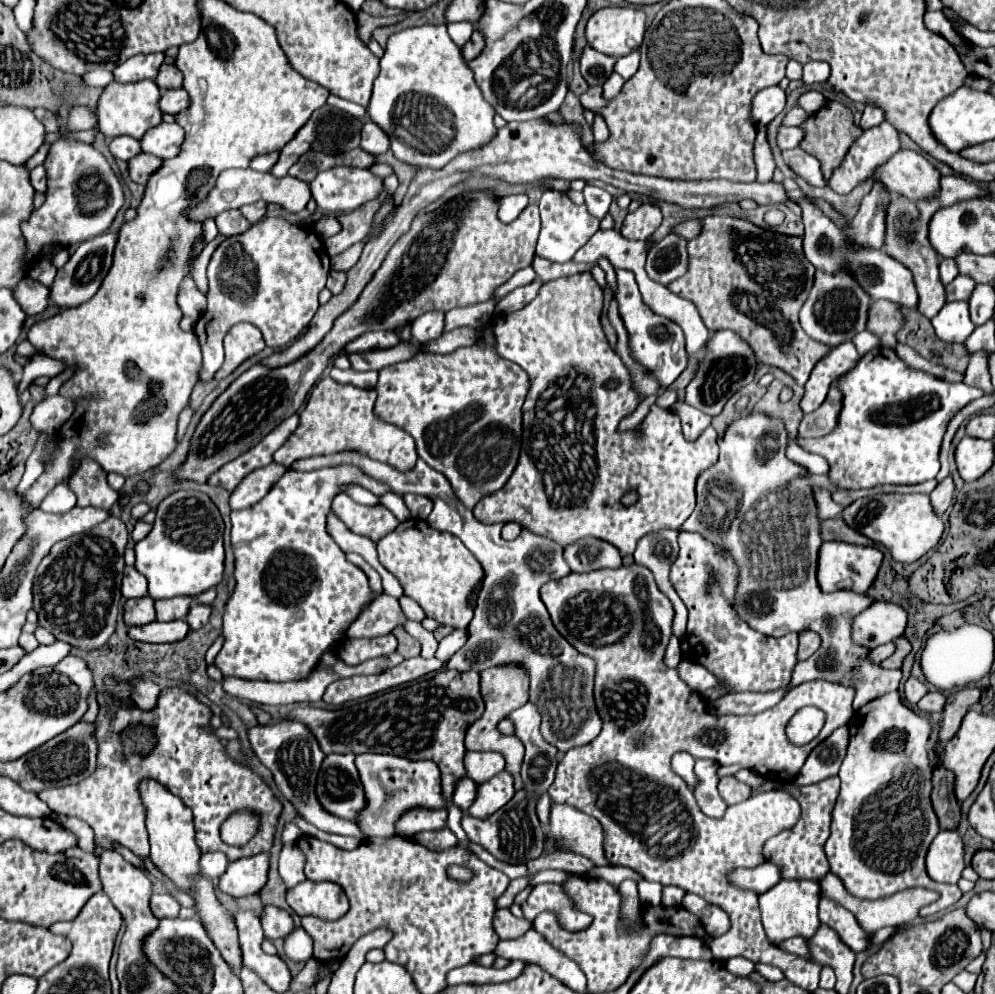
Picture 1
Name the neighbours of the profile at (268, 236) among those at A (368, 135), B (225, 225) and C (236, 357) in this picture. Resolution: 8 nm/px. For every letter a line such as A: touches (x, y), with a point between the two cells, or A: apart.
A: apart
B: touches (236, 234)
C: touches (227, 332)

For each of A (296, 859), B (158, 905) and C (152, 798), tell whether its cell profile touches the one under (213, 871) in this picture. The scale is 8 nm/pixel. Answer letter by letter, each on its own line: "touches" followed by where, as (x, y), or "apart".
A: apart
B: apart
C: touches (198, 864)

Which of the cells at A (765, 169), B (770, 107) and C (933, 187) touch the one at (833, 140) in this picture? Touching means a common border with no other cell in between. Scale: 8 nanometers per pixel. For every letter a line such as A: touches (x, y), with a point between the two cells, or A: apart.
A: apart
B: apart
C: apart

